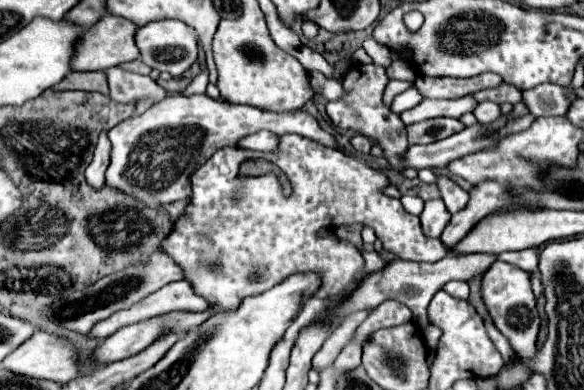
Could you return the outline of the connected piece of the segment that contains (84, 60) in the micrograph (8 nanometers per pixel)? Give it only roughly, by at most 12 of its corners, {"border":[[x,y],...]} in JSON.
{"border":[[104,16],[76,44],[72,70],[106,70],[140,58],[138,26]]}

